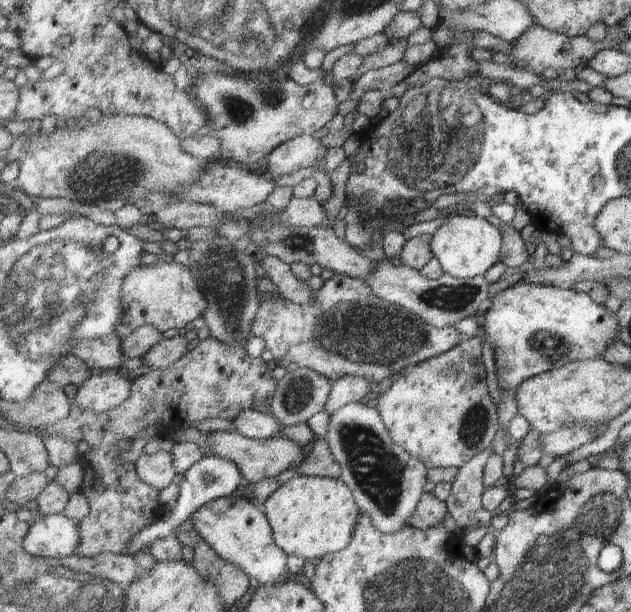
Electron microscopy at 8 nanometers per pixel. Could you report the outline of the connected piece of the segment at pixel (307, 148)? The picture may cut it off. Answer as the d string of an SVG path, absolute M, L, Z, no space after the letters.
M310 135L299 136L271 152L266 160L268 174L275 178L299 172L301 168L317 166L319 158L325 160L327 151L328 148L321 144L319 138Z

